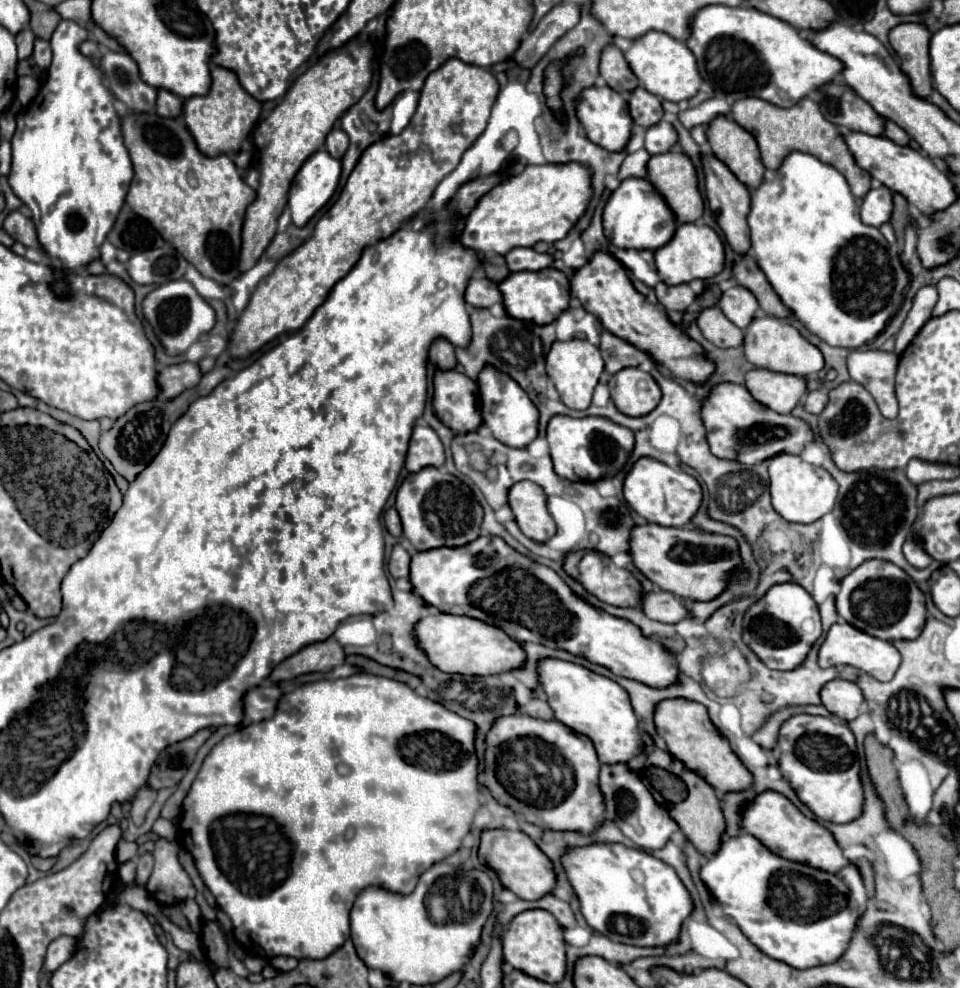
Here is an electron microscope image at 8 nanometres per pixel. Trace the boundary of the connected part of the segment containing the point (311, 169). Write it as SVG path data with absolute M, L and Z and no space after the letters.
M326 150L314 152L304 162L288 196L288 208L296 226L304 226L332 198L340 180L340 170L340 160L334 160Z

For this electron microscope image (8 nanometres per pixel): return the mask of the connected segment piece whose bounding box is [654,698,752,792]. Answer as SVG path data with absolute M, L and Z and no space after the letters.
M670 698L662 700L654 708L654 726L660 738L666 740L668 752L684 762L686 768L704 778L712 788L720 792L740 792L752 782L752 774L744 768L738 756L730 750L728 740L718 730L708 730L704 722L708 720L706 706L686 700L686 698Z

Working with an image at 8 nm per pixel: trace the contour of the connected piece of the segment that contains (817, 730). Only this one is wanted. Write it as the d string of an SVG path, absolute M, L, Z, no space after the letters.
M796 714L780 726L778 748L778 766L782 776L790 782L800 802L806 804L820 820L850 822L860 816L864 792L860 782L856 740L848 726L834 724L824 716Z

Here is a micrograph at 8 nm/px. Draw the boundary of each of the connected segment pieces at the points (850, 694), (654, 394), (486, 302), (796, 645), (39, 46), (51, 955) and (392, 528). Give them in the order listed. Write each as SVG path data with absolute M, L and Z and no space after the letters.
M830 680L820 690L820 698L830 714L846 722L854 720L860 714L862 704L864 704L862 690L854 682L848 682L848 680Z
M622 368L610 378L608 386L612 402L626 416L646 416L662 398L656 380L640 368Z
M472 276L468 280L466 296L464 298L474 308L490 308L492 304L496 304L496 302L502 300L498 284L492 282L492 280L488 280L488 278L478 278L478 276Z
M794 582L774 584L756 600L744 614L742 640L744 644L772 670L794 670L808 654L812 644L820 638L820 614L812 596Z
M36 40L34 44L34 54L32 54L36 66L40 70L48 70L50 68L50 62L52 62L52 50L50 50L50 44L46 40Z
M60 936L56 938L46 952L46 960L44 960L44 970L46 972L54 972L60 964L64 964L74 952L76 952L76 938L72 936Z
M388 508L384 512L384 524L392 536L396 536L396 538L402 536L402 524L400 524L400 516L398 516L396 508Z

